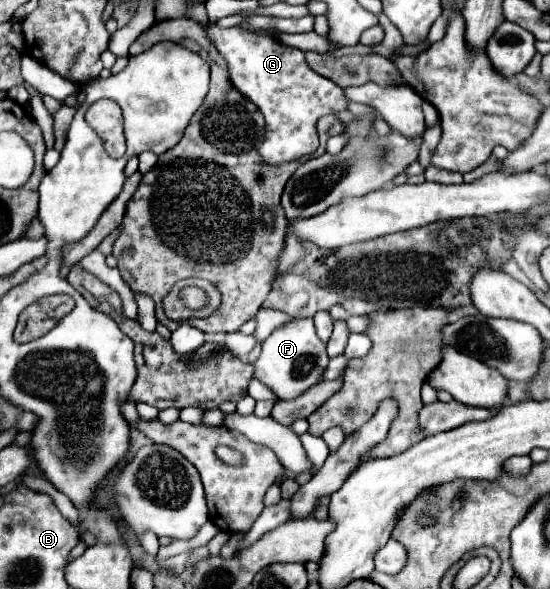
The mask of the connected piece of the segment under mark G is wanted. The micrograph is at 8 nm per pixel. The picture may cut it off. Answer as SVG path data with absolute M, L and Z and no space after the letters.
M209 22L207 30L211 42L229 64L233 86L265 114L265 140L259 148L263 160L267 164L281 164L313 154L319 146L317 120L325 114L347 110L349 100L343 96L343 90L313 72L301 50L281 44L275 36L245 28L219 28L215 22Z

